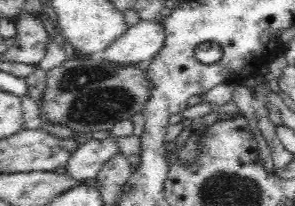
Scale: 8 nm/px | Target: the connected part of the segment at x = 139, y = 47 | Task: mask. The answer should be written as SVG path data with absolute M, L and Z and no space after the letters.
M160 19L141 20L128 27L124 34L110 45L102 55L114 65L137 65L150 60L164 46L164 31Z

